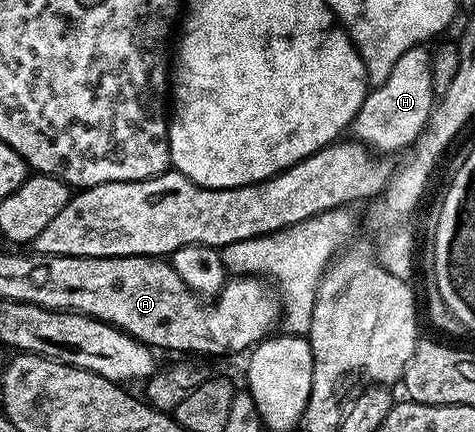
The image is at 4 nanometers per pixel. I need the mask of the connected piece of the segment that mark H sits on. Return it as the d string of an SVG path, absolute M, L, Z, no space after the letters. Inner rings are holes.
M417 45L404 51L404 55L396 59L396 67L392 67L388 79L384 79L382 85L375 85L367 92L364 103L352 122L353 136L361 144L379 154L391 155L390 153L396 152L397 149L405 150L413 146L417 141L436 104L430 70L432 53L428 50L426 45Z

